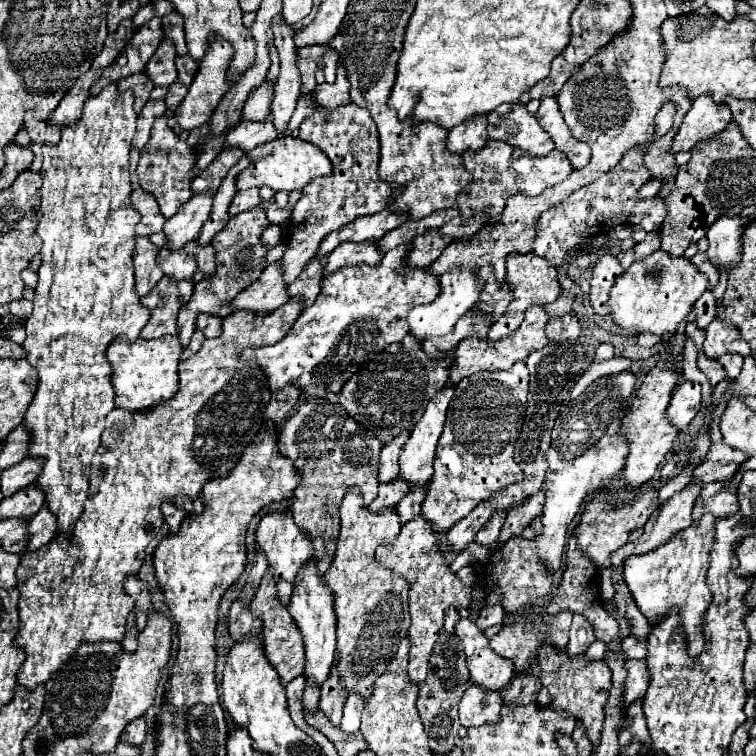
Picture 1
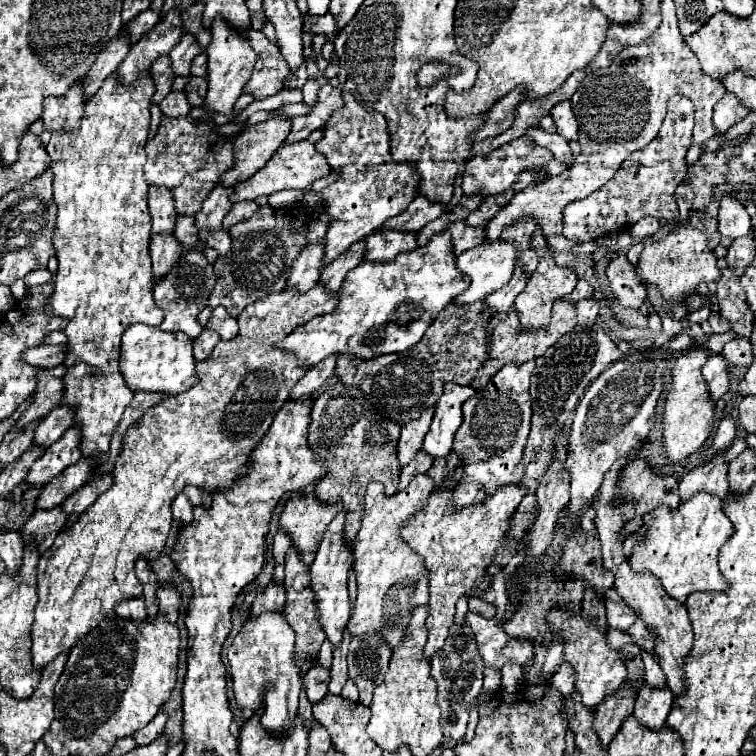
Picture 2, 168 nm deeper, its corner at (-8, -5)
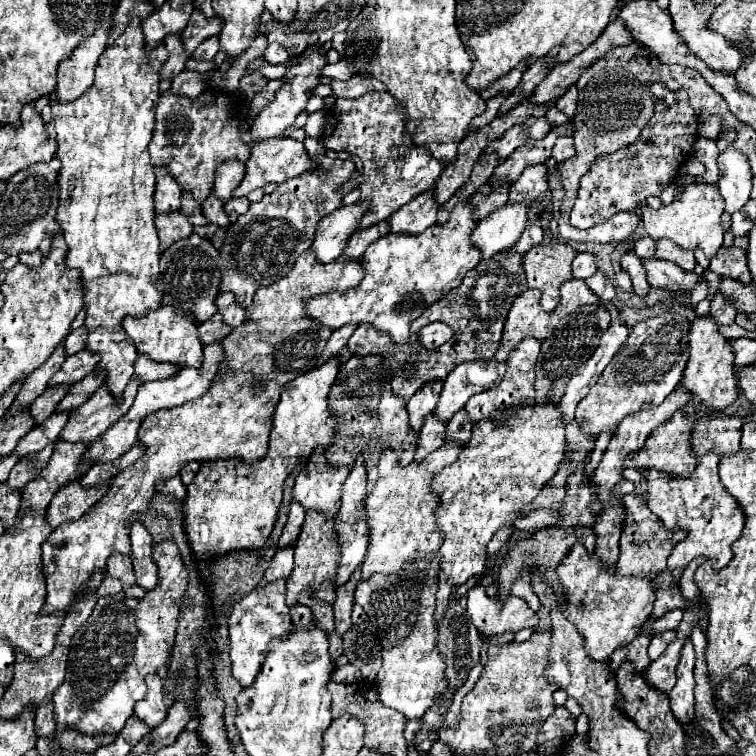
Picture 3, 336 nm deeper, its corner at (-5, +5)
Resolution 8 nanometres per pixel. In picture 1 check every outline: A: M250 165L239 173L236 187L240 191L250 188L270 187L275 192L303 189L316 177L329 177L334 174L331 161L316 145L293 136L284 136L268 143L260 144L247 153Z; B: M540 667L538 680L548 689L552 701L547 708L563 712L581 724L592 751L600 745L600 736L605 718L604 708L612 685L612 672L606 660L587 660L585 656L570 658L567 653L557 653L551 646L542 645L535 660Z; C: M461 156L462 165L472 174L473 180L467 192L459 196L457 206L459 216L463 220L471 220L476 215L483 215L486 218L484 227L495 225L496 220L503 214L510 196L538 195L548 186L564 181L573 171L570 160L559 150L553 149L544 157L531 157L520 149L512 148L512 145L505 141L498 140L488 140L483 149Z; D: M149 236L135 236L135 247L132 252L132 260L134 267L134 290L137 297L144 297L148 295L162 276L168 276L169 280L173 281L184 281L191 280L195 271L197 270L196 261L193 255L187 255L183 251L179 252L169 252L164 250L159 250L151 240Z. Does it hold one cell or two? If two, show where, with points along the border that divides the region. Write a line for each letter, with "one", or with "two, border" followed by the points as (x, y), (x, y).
A: one
B: one
C: one
D: two, border (160, 251), (156, 254), (155, 261), (164, 275)

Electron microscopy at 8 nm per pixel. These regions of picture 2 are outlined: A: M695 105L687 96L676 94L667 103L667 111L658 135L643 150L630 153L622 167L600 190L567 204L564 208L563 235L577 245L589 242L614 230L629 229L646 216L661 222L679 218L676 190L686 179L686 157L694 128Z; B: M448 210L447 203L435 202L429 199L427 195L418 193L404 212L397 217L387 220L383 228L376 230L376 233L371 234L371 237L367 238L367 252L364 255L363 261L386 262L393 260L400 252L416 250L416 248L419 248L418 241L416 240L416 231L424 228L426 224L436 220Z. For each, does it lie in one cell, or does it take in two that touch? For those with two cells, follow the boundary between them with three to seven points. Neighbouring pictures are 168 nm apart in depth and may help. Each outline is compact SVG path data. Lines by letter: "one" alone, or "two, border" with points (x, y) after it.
A: one
B: two, border (383, 227), (399, 230), (415, 231)

